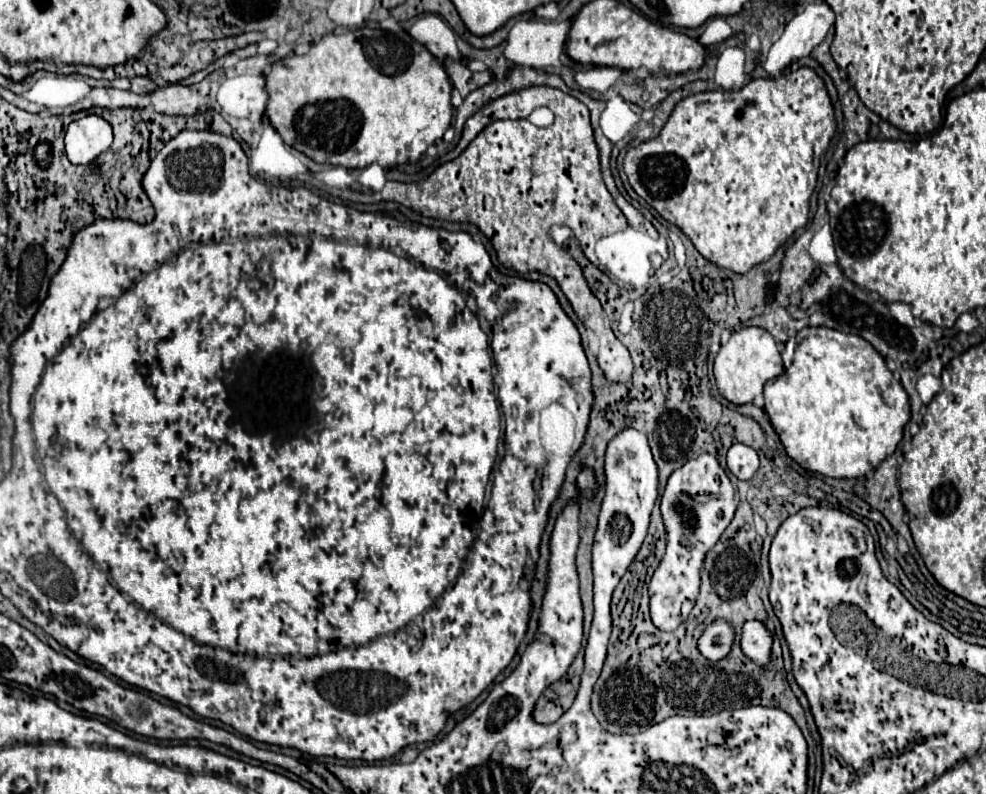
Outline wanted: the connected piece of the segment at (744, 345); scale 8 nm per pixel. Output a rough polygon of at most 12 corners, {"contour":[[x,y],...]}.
{"contour":[[743,327],[715,357],[715,383],[751,403],[783,373],[775,339]]}

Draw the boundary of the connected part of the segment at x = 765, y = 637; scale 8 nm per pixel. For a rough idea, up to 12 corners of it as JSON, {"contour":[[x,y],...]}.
{"contour":[[745,621],[741,651],[757,665],[771,661],[773,637],[757,621]]}

